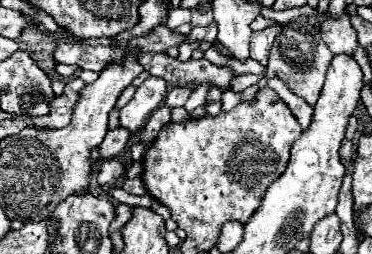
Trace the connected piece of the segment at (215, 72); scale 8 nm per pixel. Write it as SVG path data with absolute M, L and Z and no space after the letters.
M140 53L140 61L154 77L166 79L170 85L200 85L212 83L218 87L230 87L234 73L228 67L212 65L208 59L178 61L166 53Z

